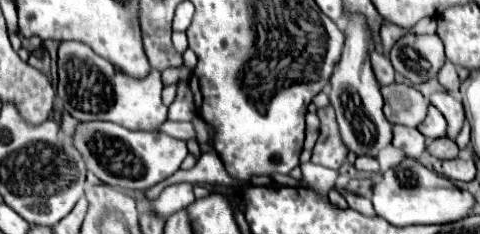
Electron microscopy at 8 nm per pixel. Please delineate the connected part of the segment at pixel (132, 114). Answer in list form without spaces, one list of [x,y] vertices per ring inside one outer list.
[[[83,42],[59,44],[59,88],[57,98],[63,108],[81,122],[109,120],[129,130],[157,130],[167,120],[167,106],[161,102],[161,74],[151,70],[143,80],[135,80],[115,70],[111,62],[97,56]]]

